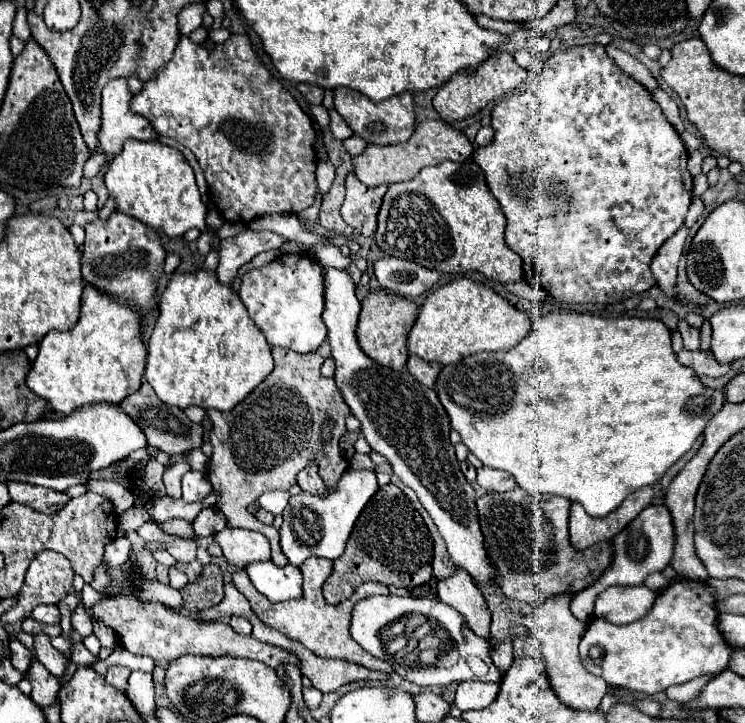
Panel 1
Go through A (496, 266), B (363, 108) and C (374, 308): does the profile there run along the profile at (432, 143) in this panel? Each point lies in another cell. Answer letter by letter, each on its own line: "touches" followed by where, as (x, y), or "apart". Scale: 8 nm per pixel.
A: touches (425, 167)
B: touches (395, 143)
C: apart

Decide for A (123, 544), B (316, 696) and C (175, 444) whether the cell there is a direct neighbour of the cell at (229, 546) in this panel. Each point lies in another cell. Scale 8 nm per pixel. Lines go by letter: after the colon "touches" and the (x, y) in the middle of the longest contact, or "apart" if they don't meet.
A: apart
B: apart
C: apart

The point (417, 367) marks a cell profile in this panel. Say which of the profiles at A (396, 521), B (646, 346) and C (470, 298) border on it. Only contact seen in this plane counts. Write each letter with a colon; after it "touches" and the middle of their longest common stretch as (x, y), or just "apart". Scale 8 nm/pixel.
A: apart
B: touches (437, 377)
C: touches (425, 361)

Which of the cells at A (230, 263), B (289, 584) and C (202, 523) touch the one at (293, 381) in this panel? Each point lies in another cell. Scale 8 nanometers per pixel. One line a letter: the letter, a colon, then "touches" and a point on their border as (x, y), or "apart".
A: apart
B: touches (277, 565)
C: touches (223, 514)

